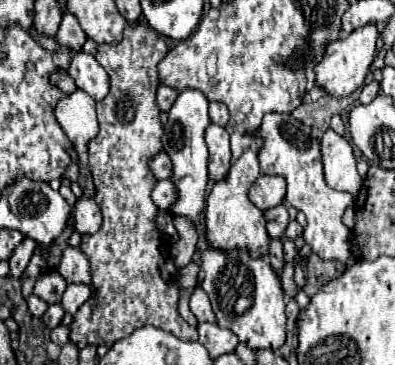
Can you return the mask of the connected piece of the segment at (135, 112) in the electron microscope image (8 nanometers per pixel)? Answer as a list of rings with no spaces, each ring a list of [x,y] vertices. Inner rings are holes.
[[[140,23],[136,27],[126,27],[124,37],[116,45],[102,43],[98,45],[96,61],[106,69],[110,75],[110,93],[104,101],[98,103],[98,123],[100,133],[88,143],[88,165],[94,179],[94,197],[102,209],[104,223],[96,235],[82,235],[78,249],[90,261],[90,275],[92,275],[92,297],[76,311],[70,323],[70,341],[78,345],[78,349],[86,345],[108,345],[112,347],[118,339],[128,337],[140,325],[154,325],[164,331],[170,331],[182,341],[198,341],[198,331],[190,327],[178,313],[178,299],[180,299],[180,285],[174,281],[164,281],[160,277],[160,269],[166,263],[162,233],[156,225],[158,207],[154,205],[150,193],[156,185],[156,177],[150,171],[150,161],[162,151],[162,123],[160,111],[156,105],[156,89],[160,85],[158,79],[158,63],[168,53],[164,35],[156,33],[152,27]]]

